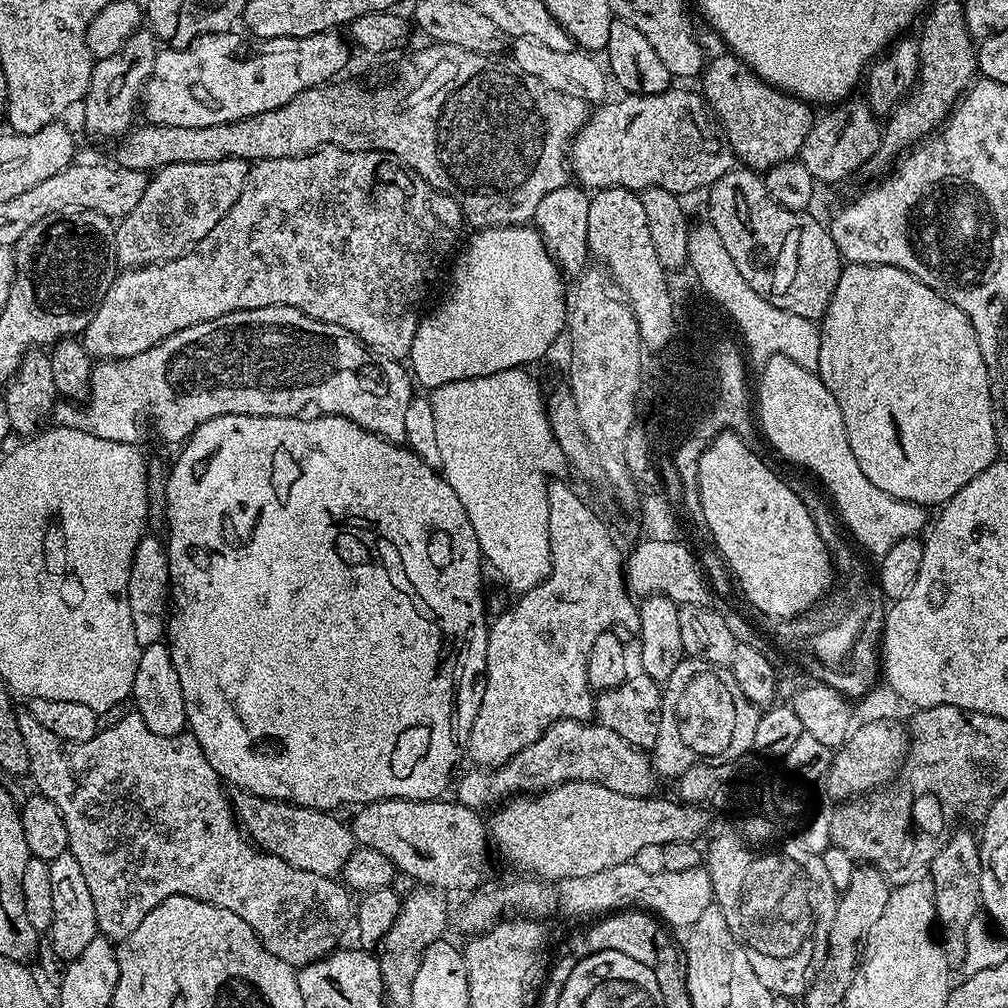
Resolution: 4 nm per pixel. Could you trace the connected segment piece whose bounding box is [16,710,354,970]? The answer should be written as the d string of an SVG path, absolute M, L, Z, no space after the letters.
M26 710L17 711L16 717L18 730L22 730L22 742L26 742L26 754L30 754L30 780L36 783L35 791L50 798L50 802L58 806L66 822L68 851L74 858L78 858L78 866L82 866L86 887L90 890L90 899L94 902L99 935L106 936L113 942L125 940L130 934L134 934L134 929L142 923L142 918L146 918L146 914L150 914L150 910L154 910L154 906L166 902L166 898L185 896L210 902L214 906L222 906L230 910L230 914L238 914L238 918L242 918L242 922L246 922L246 926L250 926L250 930L258 934L262 946L266 946L266 950L274 954L274 958L282 958L282 962L292 965L297 970L305 968L310 962L321 960L323 956L329 956L341 947L340 939L347 932L349 935L350 925L354 920L354 900L351 900L353 897L349 889L333 877L310 874L310 870L298 870L282 862L282 858L269 856L268 853L253 847L242 835L242 829L230 807L229 793L224 793L225 785L220 775L214 770L214 766L210 766L210 762L206 762L206 754L202 754L202 746L198 746L198 738L194 738L191 732L185 730L178 736L154 734L154 730L150 730L150 726L146 726L146 722L142 722L140 716L129 714L121 718L120 728L101 727L88 744L75 744L58 738L58 734L50 734L50 730L46 730L46 726L39 724L38 718L34 718Z

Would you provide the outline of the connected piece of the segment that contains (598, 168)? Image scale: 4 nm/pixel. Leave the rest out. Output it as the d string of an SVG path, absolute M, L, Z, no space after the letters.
M673 87L667 92L653 96L625 95L625 100L616 100L597 107L572 139L570 145L570 172L588 190L602 188L661 188L677 194L696 192L711 188L722 174L734 166L732 147L718 131L710 109L699 91L683 92Z

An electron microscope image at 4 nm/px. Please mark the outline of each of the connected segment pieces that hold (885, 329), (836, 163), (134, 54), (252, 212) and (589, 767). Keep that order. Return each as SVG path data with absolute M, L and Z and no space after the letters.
M848 264L841 267L838 286L818 329L821 346L815 371L842 410L846 438L862 474L878 490L932 510L998 459L986 362L970 318L946 297L906 270L885 264Z
M849 98L825 111L828 113L813 123L810 134L806 134L806 142L802 142L798 159L821 185L836 184L856 171L859 173L865 162L878 150L882 135L881 121L868 103L856 99Z
M138 30L120 49L114 54L110 54L110 58L102 58L93 63L88 93L82 101L82 109L84 108L84 128L90 135L101 136L104 140L110 139L111 136L120 138L133 127L134 121L132 119L138 116L138 105L142 100L144 86L148 83L148 79L152 73L157 51L158 41L152 35L151 31Z
M321 146L306 156L257 160L248 169L248 181L238 202L197 248L173 260L117 275L90 326L84 328L82 343L89 356L101 361L129 360L178 330L231 312L282 306L302 310L318 322L342 326L370 351L403 361L414 342L424 303L440 271L445 271L464 223L464 213L453 196L439 192L386 152L347 152Z
M555 720L526 750L518 750L502 766L476 766L471 770L455 781L454 799L462 806L477 810L491 809L513 794L547 792L567 780L593 780L610 790L618 790L618 794L631 796L647 796L658 783L647 751L635 748L605 724L582 720Z

